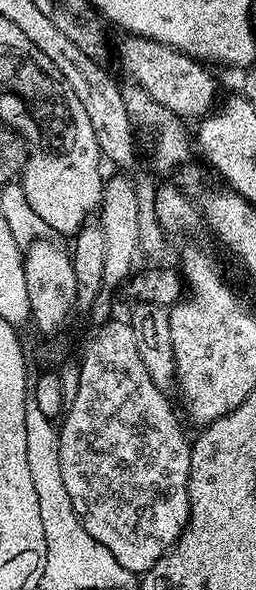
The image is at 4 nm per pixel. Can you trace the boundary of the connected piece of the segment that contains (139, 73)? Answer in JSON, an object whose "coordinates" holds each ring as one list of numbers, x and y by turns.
{"coordinates":[[145,36,123,37,120,44,120,66,135,87,146,90,158,106,166,106,185,122,199,122,217,107,216,80,206,72,201,61,165,44,148,40]]}

